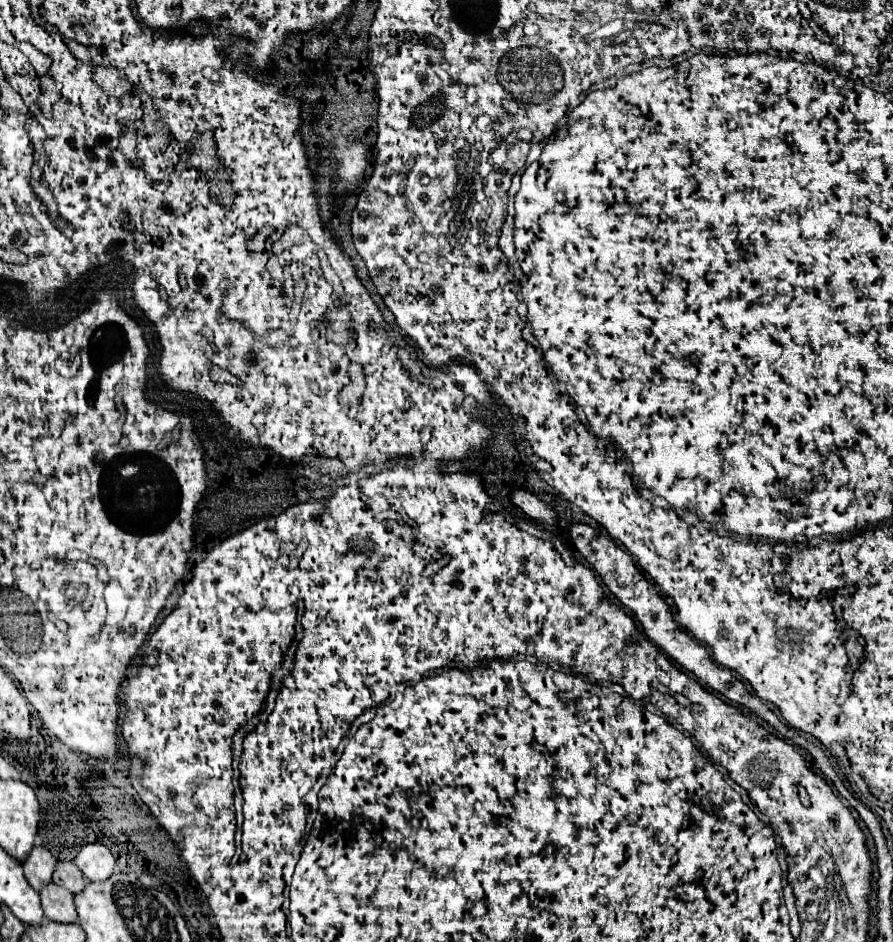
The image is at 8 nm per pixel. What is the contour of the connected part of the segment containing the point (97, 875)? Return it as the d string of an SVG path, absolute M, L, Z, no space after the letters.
M87 843L75 857L75 865L89 881L105 881L113 873L115 859L111 851L101 843Z

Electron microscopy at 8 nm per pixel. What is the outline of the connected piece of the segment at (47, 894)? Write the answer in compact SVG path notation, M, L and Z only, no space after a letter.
M49 883L39 891L39 897L41 897L45 917L49 921L61 921L61 923L75 923L77 921L71 891L63 889L55 883Z

